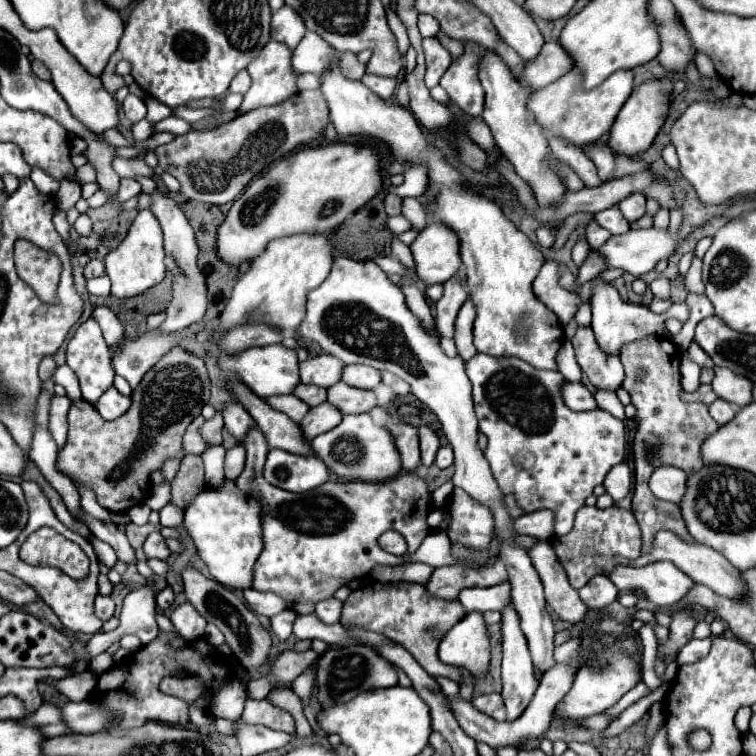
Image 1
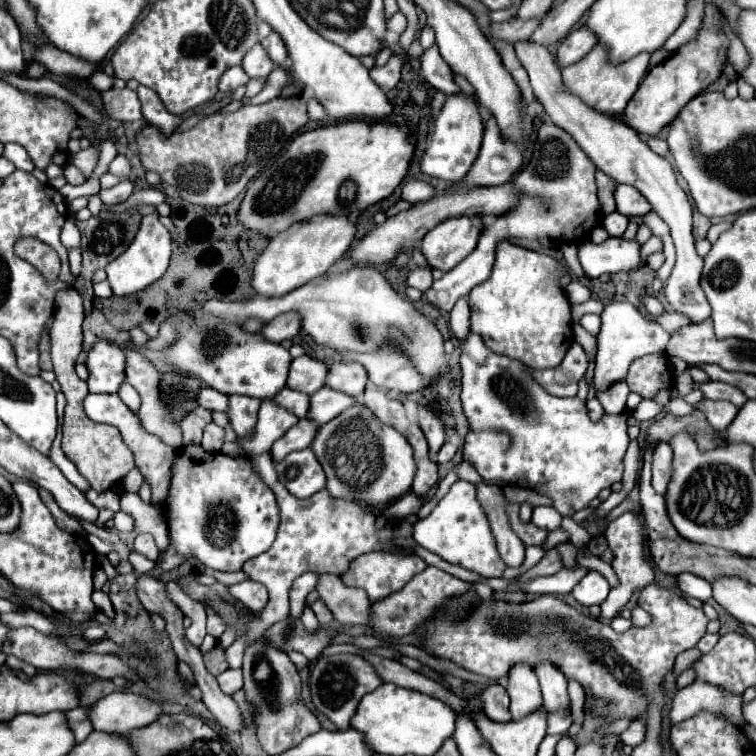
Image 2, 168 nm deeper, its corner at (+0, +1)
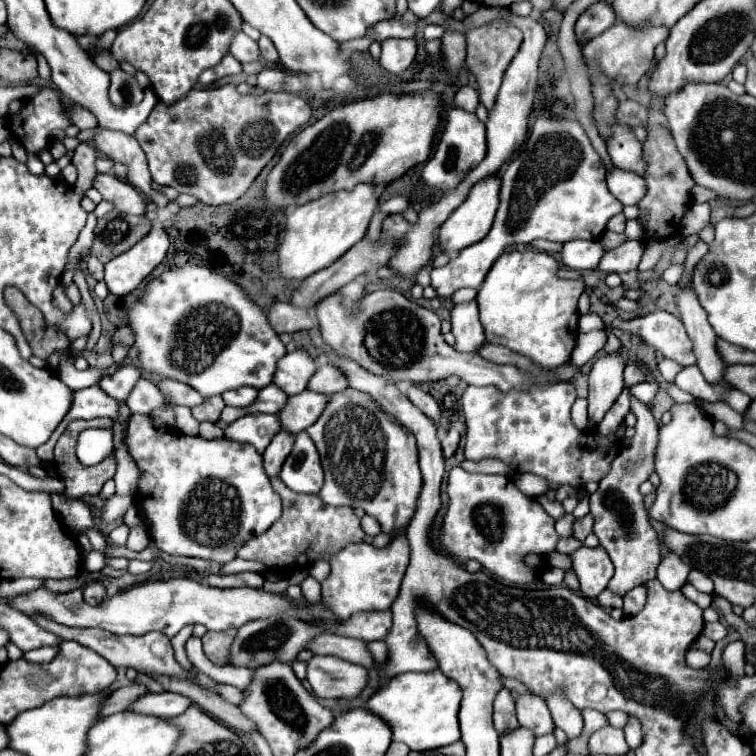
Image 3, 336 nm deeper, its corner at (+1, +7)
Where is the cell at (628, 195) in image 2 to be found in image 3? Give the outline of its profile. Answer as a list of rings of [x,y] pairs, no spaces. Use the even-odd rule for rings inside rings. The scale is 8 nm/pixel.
[[[611,167],[607,171],[607,187],[623,205],[637,205],[645,195],[645,181],[635,171],[625,171]]]

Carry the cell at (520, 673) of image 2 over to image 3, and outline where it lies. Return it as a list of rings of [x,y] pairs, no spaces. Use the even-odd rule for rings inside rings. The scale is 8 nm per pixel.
[[[519,695],[517,697],[517,719],[521,727],[529,729],[535,737],[553,733],[555,725],[549,713],[549,707],[539,695]]]

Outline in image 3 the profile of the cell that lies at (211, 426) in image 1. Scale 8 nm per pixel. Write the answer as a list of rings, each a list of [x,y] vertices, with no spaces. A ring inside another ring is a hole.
[[[201,423],[199,437],[203,437],[203,439],[217,439],[217,437],[223,437],[223,429],[217,423]]]

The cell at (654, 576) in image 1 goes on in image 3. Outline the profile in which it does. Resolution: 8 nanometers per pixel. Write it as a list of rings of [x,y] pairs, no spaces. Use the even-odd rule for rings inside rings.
[[[693,569],[693,571],[689,573],[689,583],[695,585],[695,587],[697,587],[699,591],[703,591],[703,593],[713,593],[713,581],[711,581],[703,571]]]

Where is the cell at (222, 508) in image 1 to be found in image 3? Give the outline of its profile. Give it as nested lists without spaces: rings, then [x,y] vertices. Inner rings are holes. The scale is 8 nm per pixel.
[[[131,415],[123,441],[141,471],[135,499],[139,499],[139,507],[147,519],[149,535],[153,543],[169,555],[229,563],[245,541],[265,533],[281,515],[281,499],[273,491],[263,471],[263,457],[253,445],[229,441],[225,437],[207,441],[203,437],[183,435],[175,429],[161,431],[153,425],[149,415]]]

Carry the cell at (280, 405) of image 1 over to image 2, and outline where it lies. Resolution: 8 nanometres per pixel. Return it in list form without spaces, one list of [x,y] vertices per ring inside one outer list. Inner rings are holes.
[[[264,399],[258,411],[256,433],[250,439],[238,439],[242,447],[246,447],[248,455],[264,453],[272,447],[276,439],[280,439],[292,425],[298,423],[298,417],[286,407],[278,405],[272,399]]]

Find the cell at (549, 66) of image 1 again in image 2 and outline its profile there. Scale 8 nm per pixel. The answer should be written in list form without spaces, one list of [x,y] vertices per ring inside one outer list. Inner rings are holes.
[[[586,27],[572,29],[568,37],[558,45],[558,53],[556,53],[558,65],[566,67],[566,65],[580,61],[590,49],[594,49],[594,45],[596,45],[596,39],[592,31],[588,31]]]

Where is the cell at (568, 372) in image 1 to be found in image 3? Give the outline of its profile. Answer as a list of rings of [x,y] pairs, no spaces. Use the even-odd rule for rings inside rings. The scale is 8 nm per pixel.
[[[577,399],[573,403],[573,409],[571,409],[571,419],[573,419],[573,425],[579,429],[579,431],[585,431],[587,429],[587,409],[585,409],[587,401],[585,399]]]

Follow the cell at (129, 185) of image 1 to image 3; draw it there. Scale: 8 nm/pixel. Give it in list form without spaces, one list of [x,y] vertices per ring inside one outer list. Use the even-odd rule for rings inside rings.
[[[97,173],[93,179],[93,187],[103,195],[105,201],[111,201],[119,211],[145,215],[145,199],[127,181],[121,181],[111,173]]]

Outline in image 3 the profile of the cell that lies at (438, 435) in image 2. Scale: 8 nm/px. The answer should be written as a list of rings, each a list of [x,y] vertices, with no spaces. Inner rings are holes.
[[[411,385],[409,391],[407,391],[407,397],[409,397],[409,401],[413,401],[413,405],[417,405],[427,417],[431,417],[435,423],[439,423],[441,411],[439,411],[437,401],[435,401],[429,393],[425,393],[425,391],[421,391],[419,387]]]

